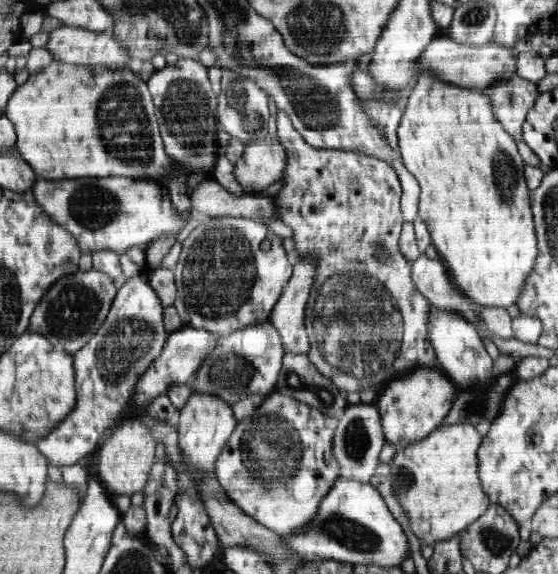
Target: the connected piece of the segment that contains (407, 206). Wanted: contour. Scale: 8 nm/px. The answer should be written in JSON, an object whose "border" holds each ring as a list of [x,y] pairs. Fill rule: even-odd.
{"border":[[[402,156],[388,164],[395,169],[401,185],[403,185],[403,197],[401,197],[401,215],[404,223],[413,222],[418,215],[418,205],[420,200],[420,185],[417,178],[405,167]]]}

